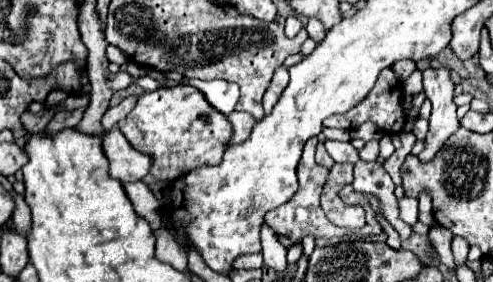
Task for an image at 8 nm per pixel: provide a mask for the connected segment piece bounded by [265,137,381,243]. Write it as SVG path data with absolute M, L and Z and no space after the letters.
M313 137L313 139L309 139L309 141L305 143L303 157L301 157L301 161L299 161L299 165L297 165L299 189L297 189L297 193L293 195L293 199L289 199L285 205L281 205L281 207L277 207L277 209L271 209L271 211L265 215L265 221L269 223L269 227L271 227L277 235L289 237L293 243L301 241L305 235L315 235L315 237L325 237L325 239L329 239L329 237L339 237L339 235L377 235L377 233L381 233L381 225L379 225L377 219L375 219L375 211L369 207L369 203L363 203L363 195L355 193L351 185L345 185L345 187L341 189L339 197L341 197L343 203L347 203L347 205L359 203L359 205L363 205L363 207L367 209L367 223L365 223L365 227L355 229L355 231L349 231L349 229L335 227L333 223L329 223L329 219L325 217L325 213L323 213L323 209L321 209L321 205L319 205L321 189L323 189L323 183L325 183L325 179L327 179L327 169L315 163L317 143L319 143L317 137Z

